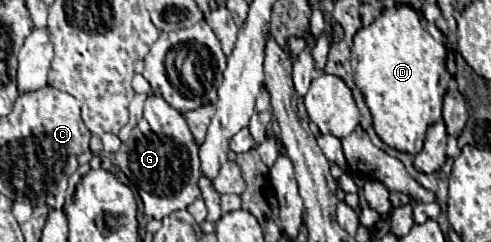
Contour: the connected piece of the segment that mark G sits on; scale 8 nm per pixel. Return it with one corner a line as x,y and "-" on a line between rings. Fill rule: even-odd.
154,94
148,96
142,120
132,128
130,138
120,146
114,158
120,170
136,186
144,202
144,214
150,218
162,220
176,210
188,208
200,198
200,160
192,132
188,130
184,116

